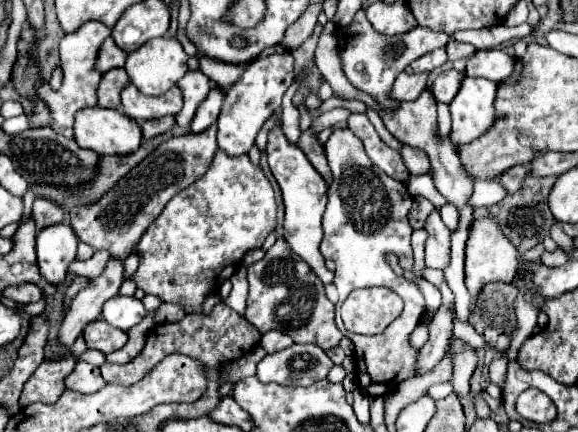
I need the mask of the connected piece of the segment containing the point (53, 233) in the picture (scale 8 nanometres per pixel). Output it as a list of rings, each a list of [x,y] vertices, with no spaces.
[[[57,223],[37,233],[37,261],[47,283],[61,285],[67,277],[67,267],[75,259],[77,235],[69,223]]]

